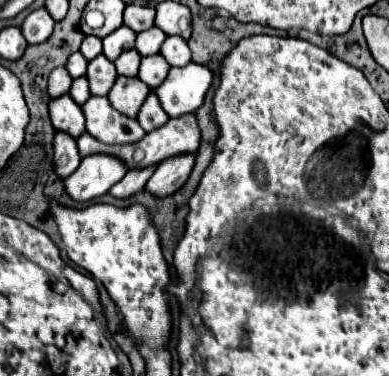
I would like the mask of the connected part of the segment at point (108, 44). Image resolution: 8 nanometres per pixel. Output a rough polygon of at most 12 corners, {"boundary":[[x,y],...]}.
{"boundary":[[120,26],[102,40],[102,54],[114,62],[134,48],[136,32]]}

